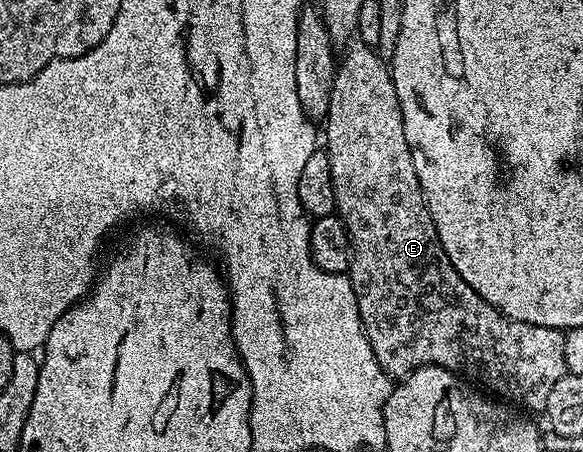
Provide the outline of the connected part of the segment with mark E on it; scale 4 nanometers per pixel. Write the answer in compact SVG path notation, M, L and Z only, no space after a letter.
M359 41L353 42L352 45L353 47L345 55L343 52L338 59L334 89L330 89L330 109L328 116L322 120L322 143L328 152L330 173L334 177L335 214L340 216L344 228L348 231L350 258L346 274L354 285L354 293L358 301L358 313L362 317L362 325L366 337L370 341L370 349L374 349L374 357L378 357L378 365L382 365L384 372L396 381L406 378L410 372L419 367L445 367L447 371L455 371L457 375L475 381L481 388L495 393L501 400L507 401L525 412L543 412L548 406L550 389L554 389L554 385L558 385L558 381L566 373L564 331L559 327L530 325L517 319L511 319L499 311L497 307L486 302L474 289L470 289L470 285L466 285L466 281L462 281L458 269L454 269L450 257L446 257L446 249L442 249L442 241L438 237L432 214L424 200L424 190L420 187L418 173L414 173L414 161L410 153L410 145L406 145L406 129L402 121L402 109L398 101L398 93L394 89L389 64L381 59L379 50L365 47Z

